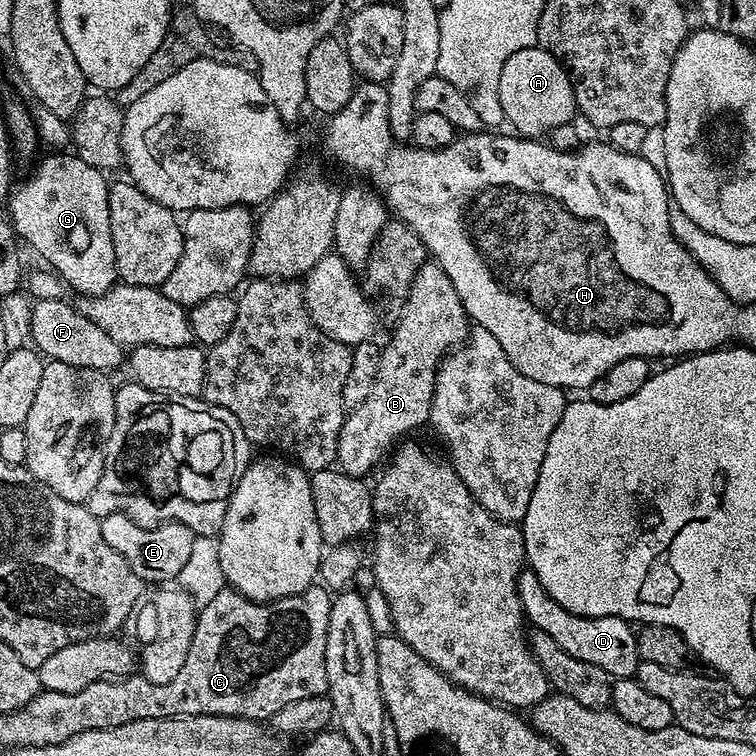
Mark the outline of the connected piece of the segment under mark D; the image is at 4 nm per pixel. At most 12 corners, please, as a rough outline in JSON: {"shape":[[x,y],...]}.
{"shape":[[531,570],[516,582],[525,621],[617,680],[641,662],[633,625],[575,616]]}

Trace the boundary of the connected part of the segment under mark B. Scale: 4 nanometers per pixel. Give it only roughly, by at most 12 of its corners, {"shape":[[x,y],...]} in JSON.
{"shape":[[434,262],[417,270],[366,402],[344,417],[348,476],[429,423],[440,361],[467,310]]}

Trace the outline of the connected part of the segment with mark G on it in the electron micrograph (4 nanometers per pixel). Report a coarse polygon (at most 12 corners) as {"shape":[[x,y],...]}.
{"shape":[[48,154],[15,234],[80,296],[117,283],[105,173]]}

